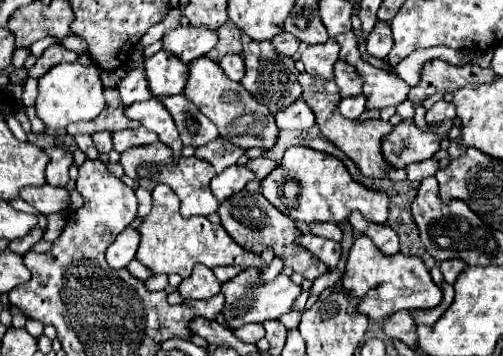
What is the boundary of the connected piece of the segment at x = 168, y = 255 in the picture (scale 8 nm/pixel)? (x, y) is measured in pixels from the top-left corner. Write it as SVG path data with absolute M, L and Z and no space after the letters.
M156 185L156 189L152 191L152 211L148 217L144 217L142 225L138 227L140 247L136 251L136 259L144 263L152 275L178 273L182 279L186 279L196 263L206 265L210 269L218 265L240 265L258 269L266 267L266 263L256 253L240 249L222 225L214 225L206 217L184 219L178 213L178 209L180 203L174 191L168 185Z

